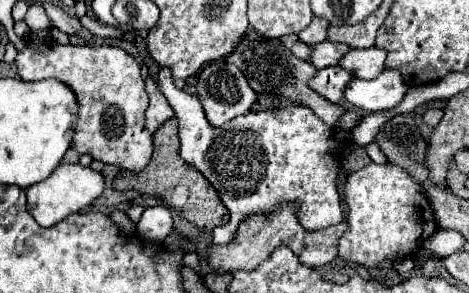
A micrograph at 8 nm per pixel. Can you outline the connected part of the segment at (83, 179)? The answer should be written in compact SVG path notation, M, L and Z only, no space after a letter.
M60 164L48 180L42 180L40 184L32 184L32 188L26 190L28 198L28 212L36 218L40 226L54 226L60 220L64 220L72 212L80 212L86 206L90 206L104 190L104 178L100 172L94 172L92 168L80 166L80 164Z

